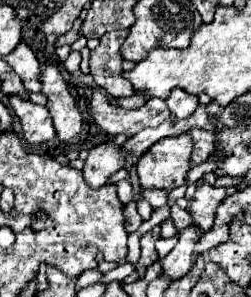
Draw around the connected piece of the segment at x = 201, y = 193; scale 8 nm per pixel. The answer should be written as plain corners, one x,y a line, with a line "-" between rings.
209,184
197,186
197,190
195,190
195,194
187,206
187,212
193,218
193,224
203,232
211,230
217,206
221,204
223,198
231,196
233,192
235,192
235,188
215,188

